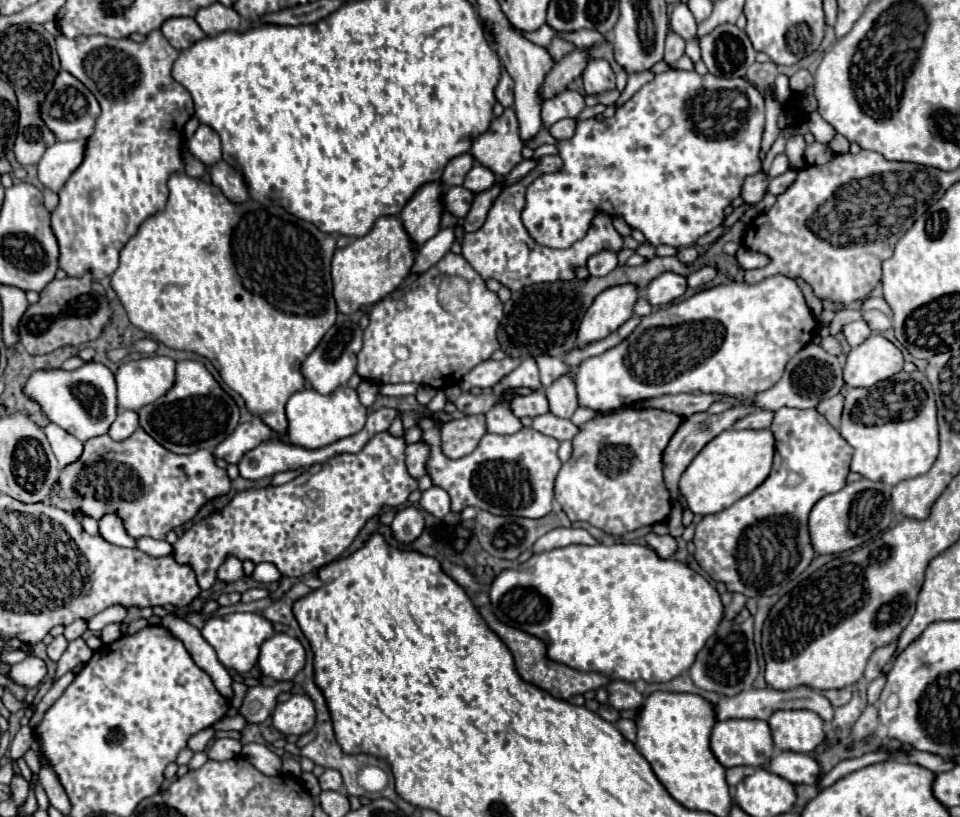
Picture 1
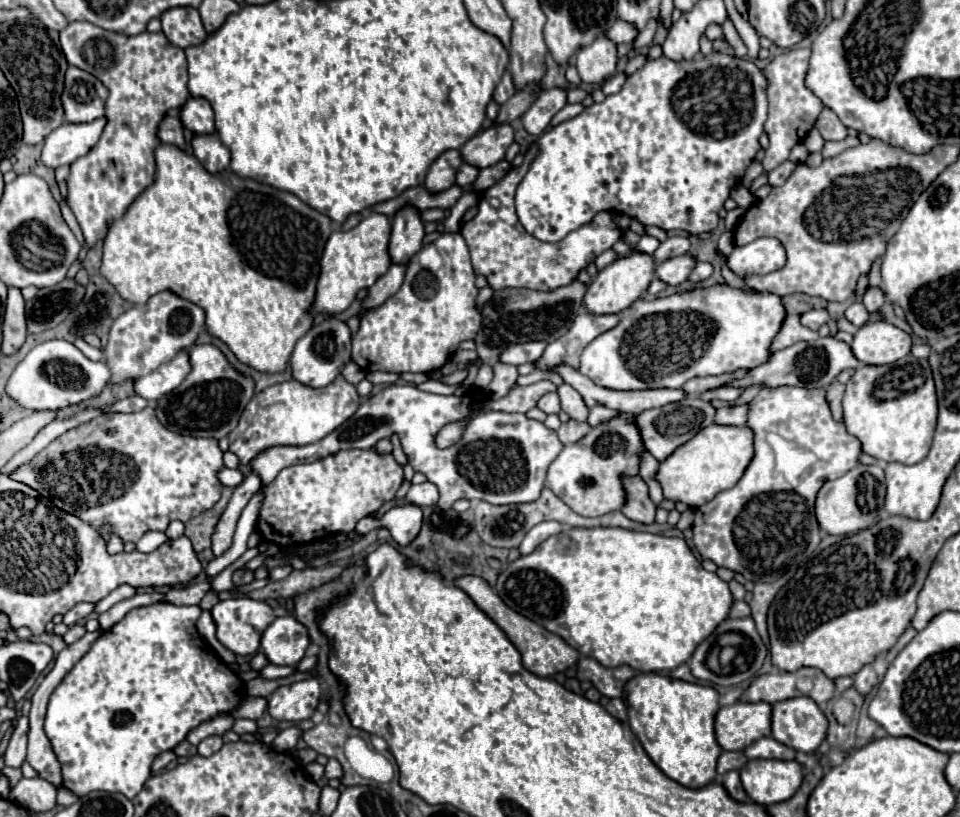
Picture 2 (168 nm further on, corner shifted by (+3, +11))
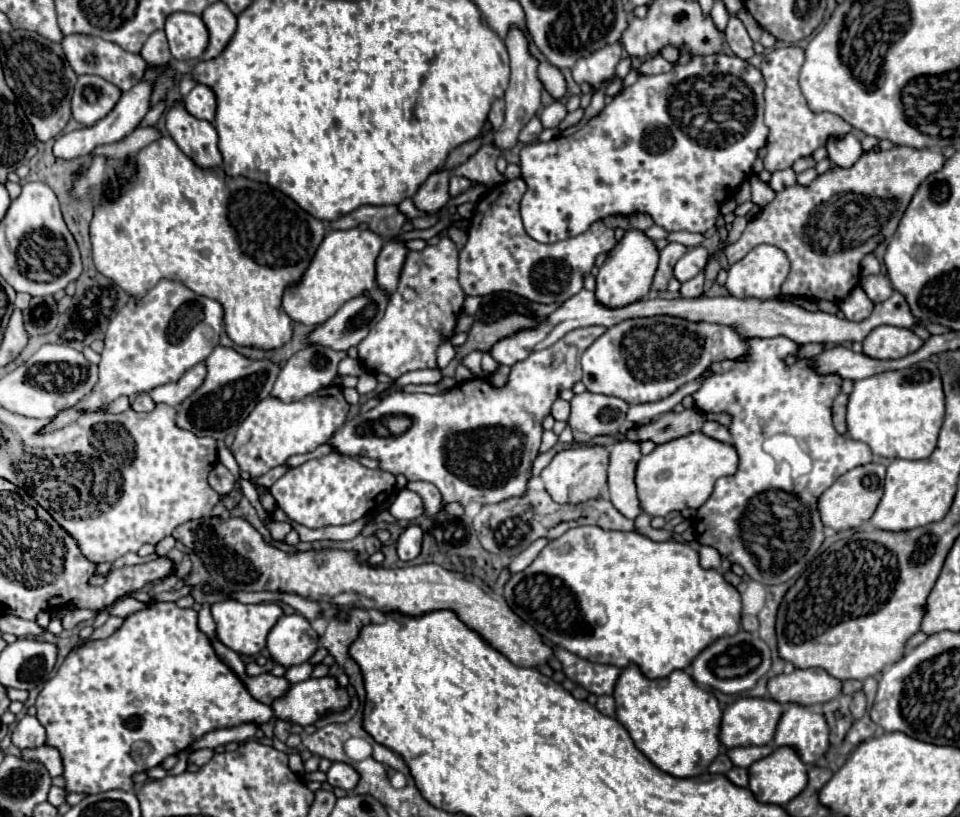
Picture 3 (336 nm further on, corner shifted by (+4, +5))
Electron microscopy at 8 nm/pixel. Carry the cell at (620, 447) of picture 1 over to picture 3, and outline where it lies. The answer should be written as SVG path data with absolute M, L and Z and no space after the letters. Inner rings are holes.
M579 446L561 450L553 456L553 460L543 468L541 480L545 482L545 490L559 504L577 504L589 498L597 498L601 488L605 486L605 470L609 464L609 452L605 446Z

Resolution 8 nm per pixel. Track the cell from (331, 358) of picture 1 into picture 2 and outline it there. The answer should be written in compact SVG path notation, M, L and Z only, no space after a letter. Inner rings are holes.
M326 318L324 322L316 324L306 336L298 340L292 352L292 358L290 358L292 376L306 386L314 386L314 388L328 386L342 372L344 364L350 360L350 336L352 332L348 324L338 318Z

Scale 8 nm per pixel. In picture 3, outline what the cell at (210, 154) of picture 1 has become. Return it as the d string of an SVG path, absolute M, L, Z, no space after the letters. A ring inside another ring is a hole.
M197 84L185 96L185 106L187 106L187 110L195 118L203 118L203 120L209 120L211 122L215 118L215 110L217 110L215 92L209 86L205 86L205 84Z

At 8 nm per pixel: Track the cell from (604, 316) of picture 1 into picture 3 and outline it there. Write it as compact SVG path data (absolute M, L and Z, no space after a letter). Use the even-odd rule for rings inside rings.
M635 228L627 230L625 236L617 242L617 246L607 254L603 266L599 268L597 290L595 290L597 300L611 308L627 306L629 302L641 300L651 290L657 264L659 264L659 250L655 242L641 230L635 230Z

